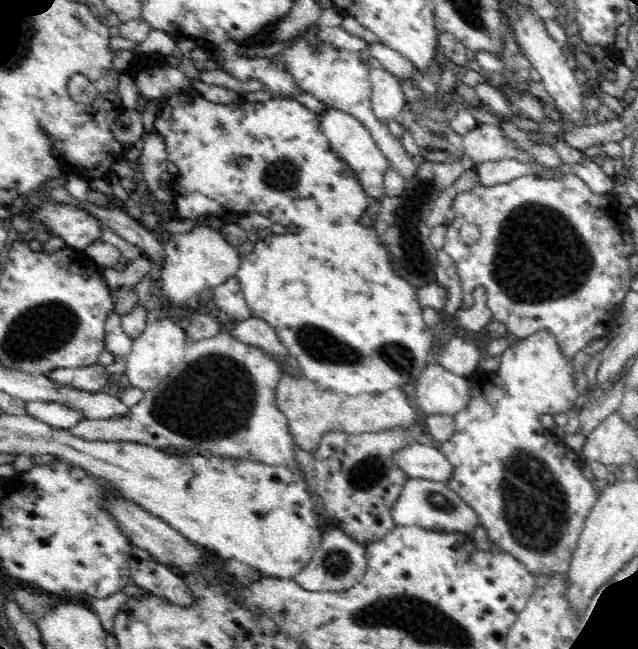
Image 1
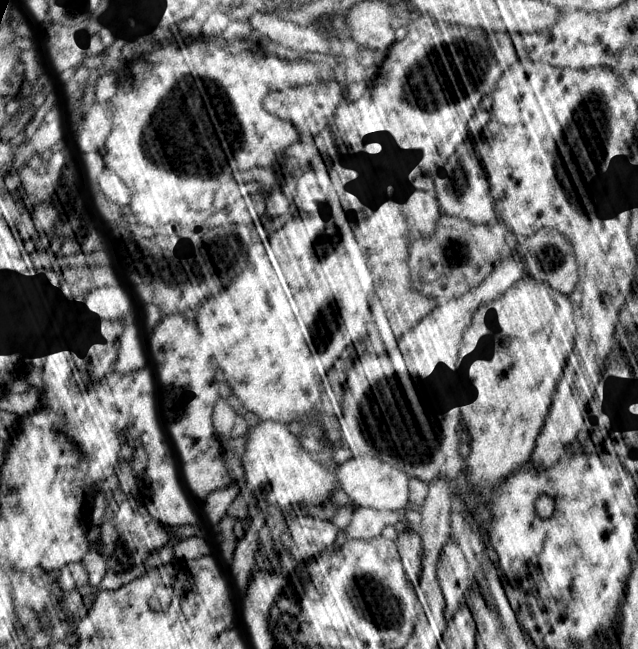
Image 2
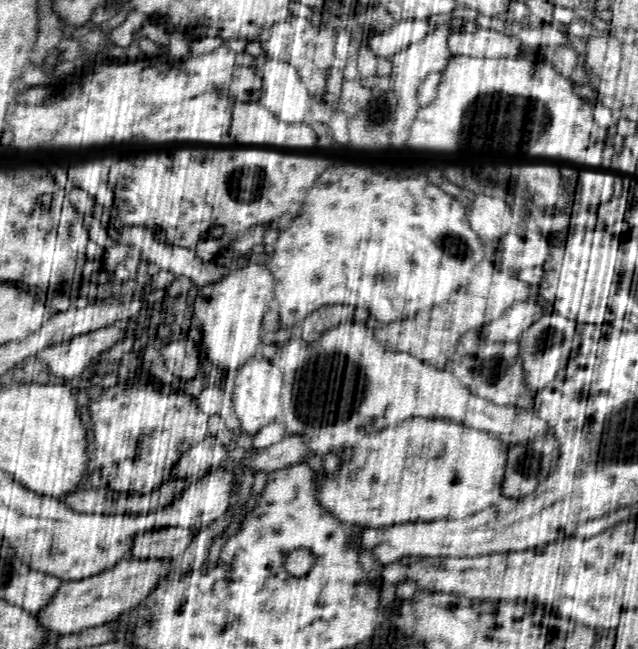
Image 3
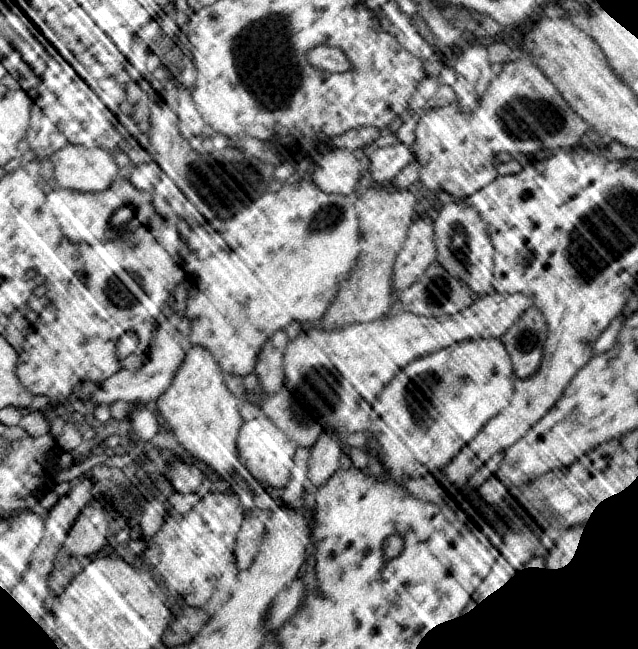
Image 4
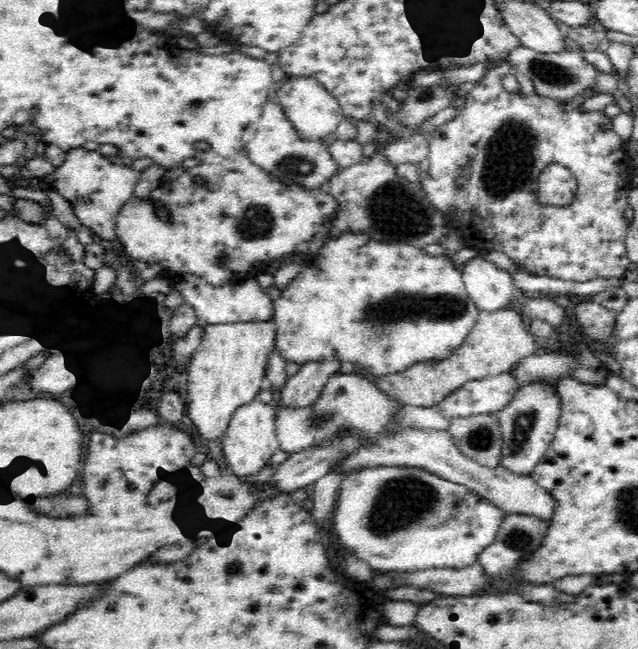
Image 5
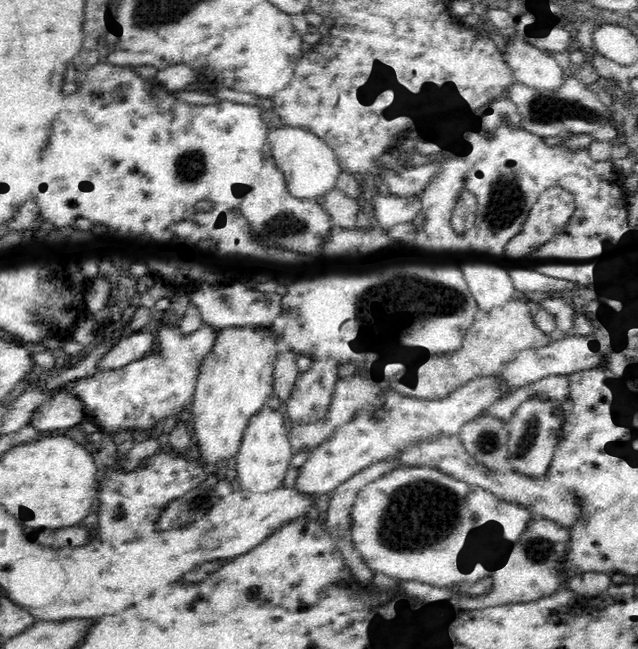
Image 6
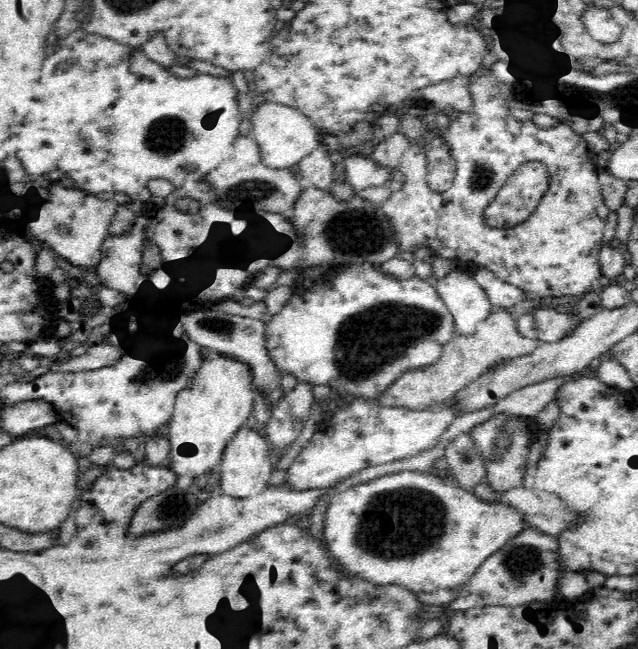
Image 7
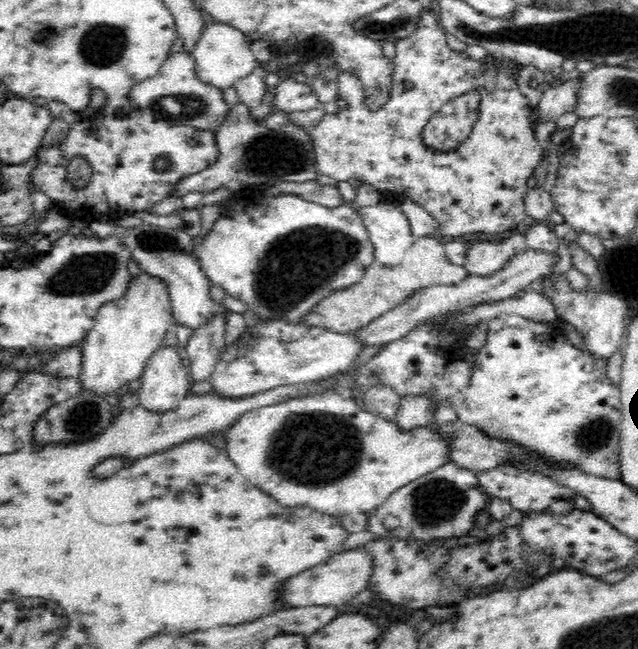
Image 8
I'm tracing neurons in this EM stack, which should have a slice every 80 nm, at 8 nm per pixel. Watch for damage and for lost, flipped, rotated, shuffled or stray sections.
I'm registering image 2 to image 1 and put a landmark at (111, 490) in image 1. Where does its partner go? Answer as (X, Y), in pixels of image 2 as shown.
(517, 494)

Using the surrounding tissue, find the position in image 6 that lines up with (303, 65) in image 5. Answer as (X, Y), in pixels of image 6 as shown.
(296, 111)

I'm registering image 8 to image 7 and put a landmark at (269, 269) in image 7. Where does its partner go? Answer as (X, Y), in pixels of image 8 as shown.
(198, 184)

